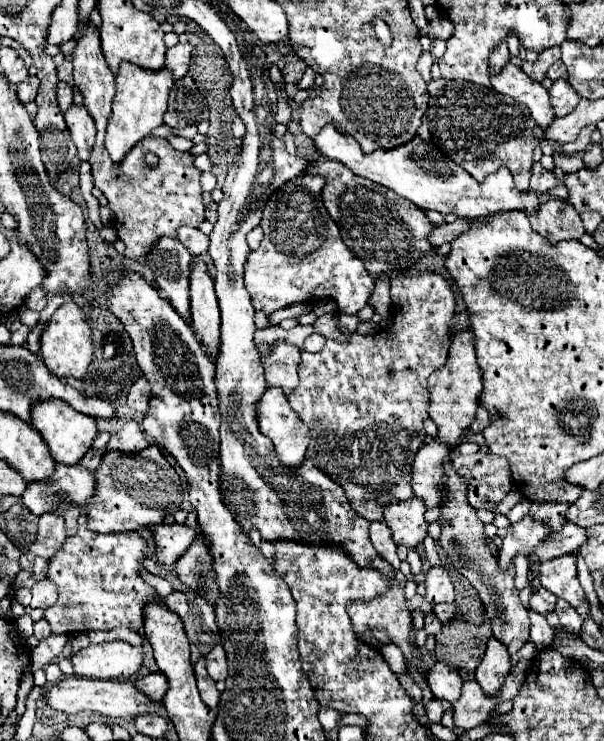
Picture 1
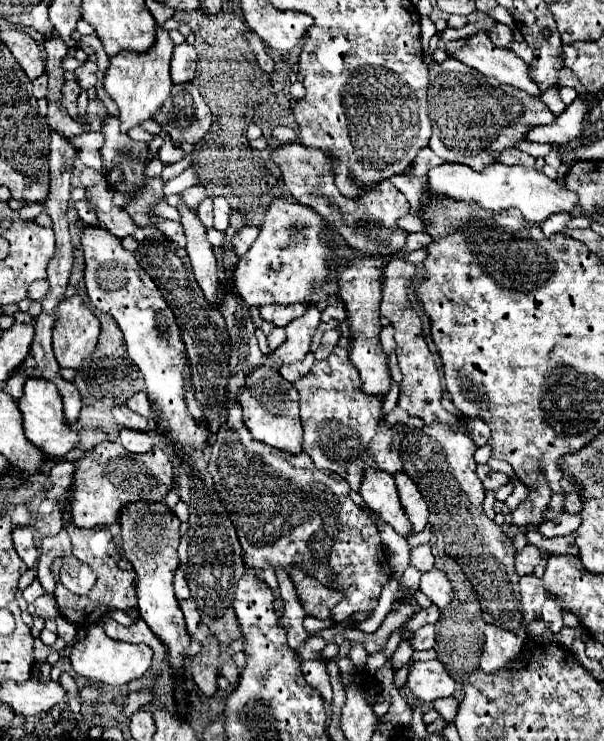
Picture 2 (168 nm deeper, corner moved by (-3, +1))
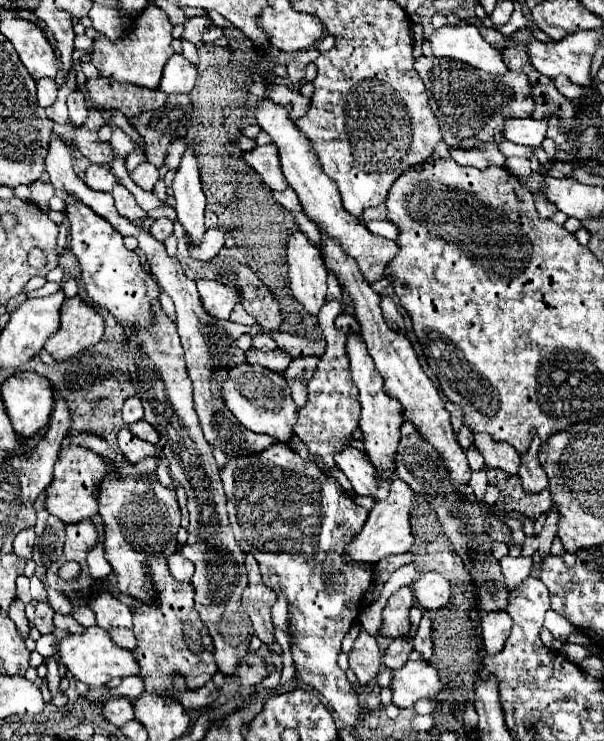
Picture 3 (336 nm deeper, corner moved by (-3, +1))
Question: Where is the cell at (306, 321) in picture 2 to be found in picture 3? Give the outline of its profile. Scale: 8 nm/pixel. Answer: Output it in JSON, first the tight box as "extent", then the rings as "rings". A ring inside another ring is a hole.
{"extent":[287,232,327,316],"rings":[[[295,232],[287,242],[291,290],[305,314],[317,316],[325,304],[327,294],[327,268],[319,250],[307,240],[303,232]]]}

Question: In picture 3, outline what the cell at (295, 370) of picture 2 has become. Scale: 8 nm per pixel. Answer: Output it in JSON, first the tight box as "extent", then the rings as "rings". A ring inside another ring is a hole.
{"extent":[287,378,307,408],"rings":[[[287,378],[289,388],[293,390],[293,400],[297,404],[297,408],[301,408],[307,402],[307,384],[299,378]]]}

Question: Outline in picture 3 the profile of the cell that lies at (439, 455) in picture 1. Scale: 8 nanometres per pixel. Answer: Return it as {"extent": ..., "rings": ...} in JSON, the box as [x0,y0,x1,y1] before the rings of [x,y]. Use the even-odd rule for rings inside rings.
{"extent":[345,478,413,564],"rings":[[[393,478],[389,498],[381,500],[373,506],[363,530],[345,548],[349,562],[357,562],[357,564],[371,562],[373,564],[373,562],[383,560],[389,554],[409,552],[413,546],[413,532],[411,532],[411,522],[409,522],[411,510],[413,510],[413,490],[401,478]]]}

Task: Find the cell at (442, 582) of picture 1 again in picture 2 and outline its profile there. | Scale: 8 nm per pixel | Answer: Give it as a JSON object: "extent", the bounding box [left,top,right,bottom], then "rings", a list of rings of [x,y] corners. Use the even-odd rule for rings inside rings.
{"extent":[419,568,453,610],"rings":[[[433,568],[429,572],[421,574],[421,584],[419,590],[439,608],[443,610],[445,606],[449,606],[453,602],[453,588],[445,576],[445,572]]]}

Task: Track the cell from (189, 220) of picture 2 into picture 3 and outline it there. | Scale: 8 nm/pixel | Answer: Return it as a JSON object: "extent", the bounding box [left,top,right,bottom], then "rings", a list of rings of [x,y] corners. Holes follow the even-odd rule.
{"extent":[171,150,205,244],"rings":[[[185,150],[185,156],[177,168],[171,188],[177,200],[175,204],[177,218],[183,224],[185,232],[189,234],[191,244],[199,244],[205,236],[205,224],[203,224],[205,194],[201,190],[199,168],[193,150]]]}

